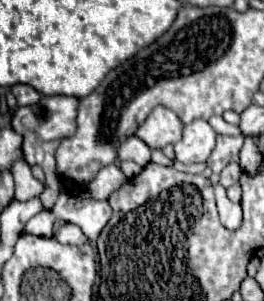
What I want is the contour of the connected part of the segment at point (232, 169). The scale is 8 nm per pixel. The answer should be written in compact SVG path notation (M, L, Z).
M230 163L230 165L226 165L226 167L224 167L224 171L220 173L220 183L222 183L224 187L230 187L230 185L238 183L240 175L242 175L240 165L238 165L238 163Z

